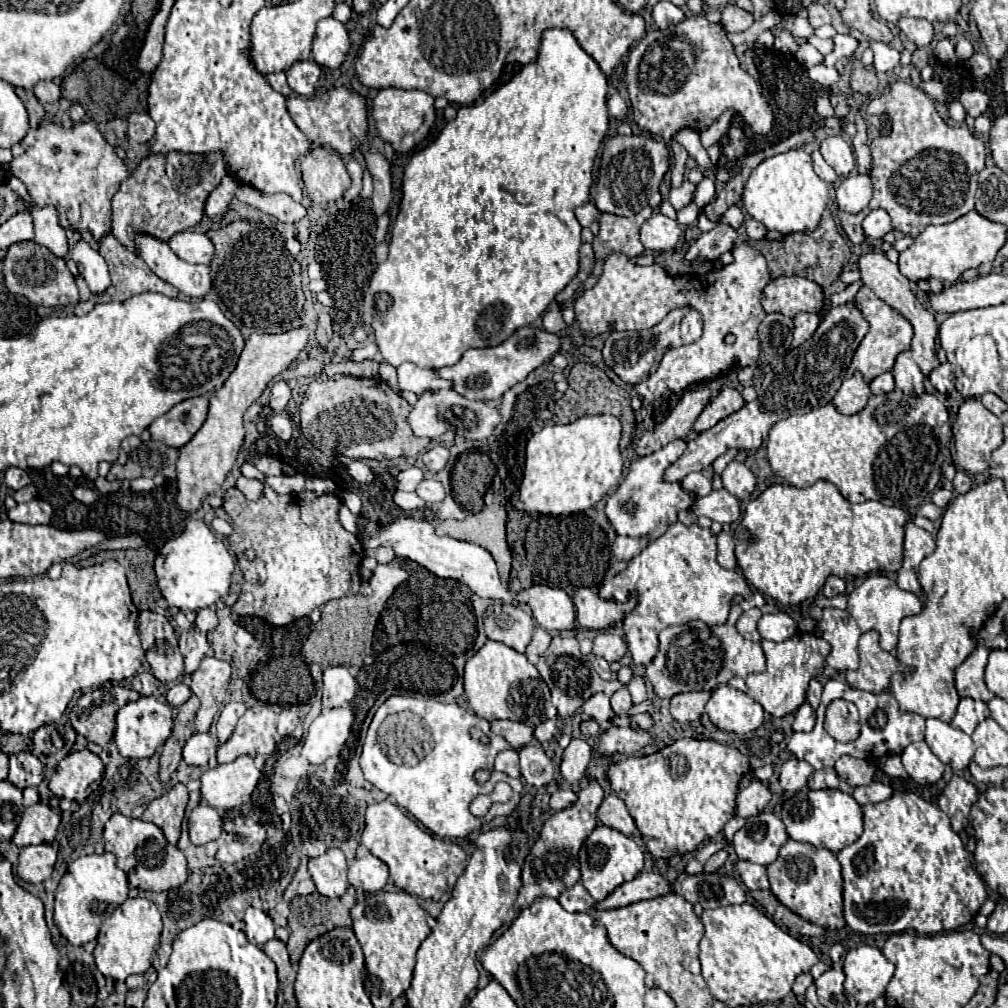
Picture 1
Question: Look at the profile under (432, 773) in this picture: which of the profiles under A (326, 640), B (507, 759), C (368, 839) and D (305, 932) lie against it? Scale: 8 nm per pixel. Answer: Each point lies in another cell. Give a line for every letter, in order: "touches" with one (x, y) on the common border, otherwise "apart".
A: apart
B: touches (502, 771)
C: touches (422, 825)
D: apart

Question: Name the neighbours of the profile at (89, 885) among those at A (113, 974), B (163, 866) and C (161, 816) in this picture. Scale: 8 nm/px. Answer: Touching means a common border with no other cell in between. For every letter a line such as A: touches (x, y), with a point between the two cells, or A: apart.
A: touches (100, 927)
B: touches (119, 868)
C: apart

